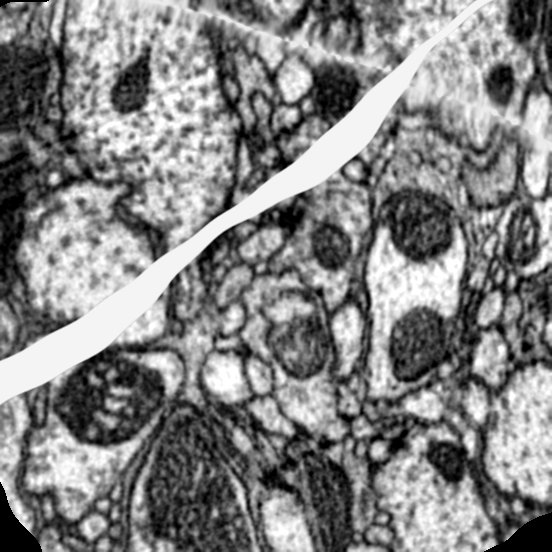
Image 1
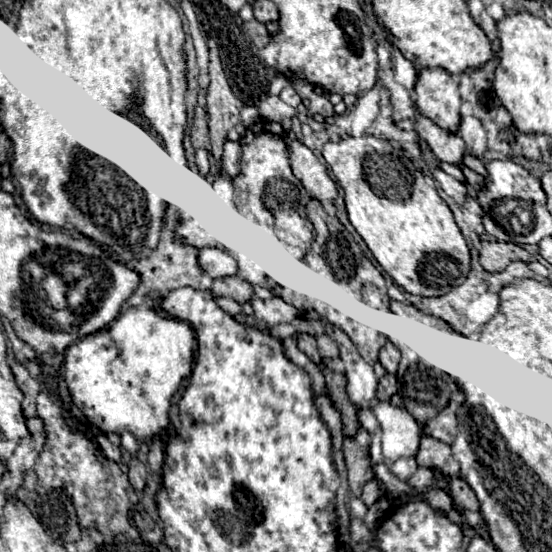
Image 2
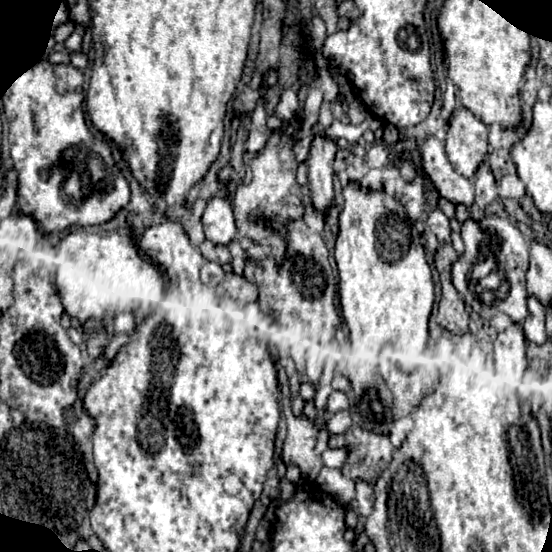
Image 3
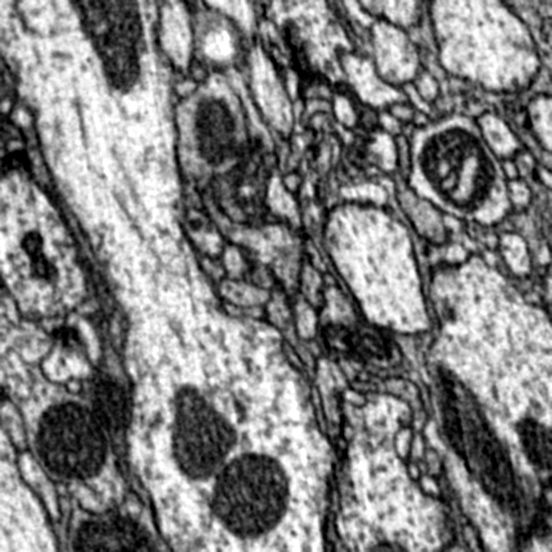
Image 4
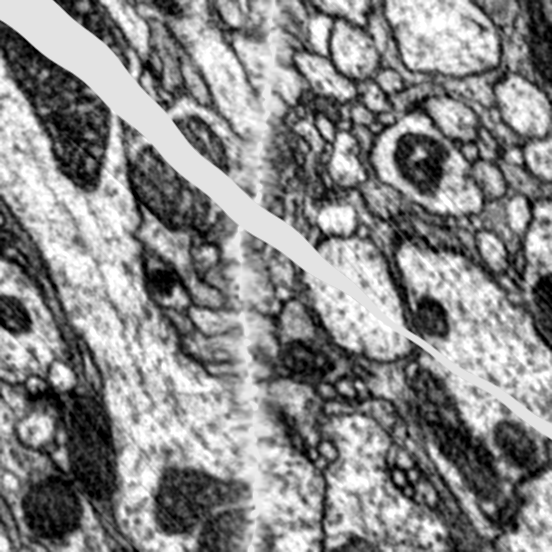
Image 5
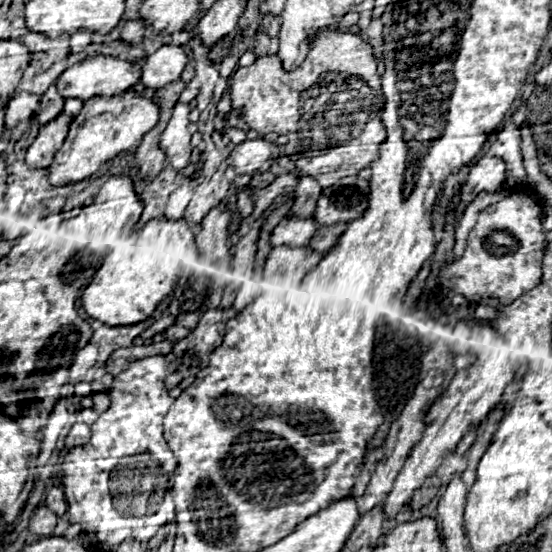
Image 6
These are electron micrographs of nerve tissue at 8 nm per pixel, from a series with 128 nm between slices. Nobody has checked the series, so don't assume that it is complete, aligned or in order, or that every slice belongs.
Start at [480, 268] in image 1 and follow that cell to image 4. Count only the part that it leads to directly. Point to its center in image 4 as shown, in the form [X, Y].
[380, 150]

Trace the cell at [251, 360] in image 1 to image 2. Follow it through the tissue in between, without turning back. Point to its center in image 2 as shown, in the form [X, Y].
[234, 149]

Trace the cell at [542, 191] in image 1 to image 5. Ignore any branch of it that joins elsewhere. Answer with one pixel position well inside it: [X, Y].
[490, 245]

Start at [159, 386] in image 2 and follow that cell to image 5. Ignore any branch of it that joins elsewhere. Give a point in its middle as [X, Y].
[38, 429]

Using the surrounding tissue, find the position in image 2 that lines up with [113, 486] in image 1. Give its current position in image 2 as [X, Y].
[19, 203]

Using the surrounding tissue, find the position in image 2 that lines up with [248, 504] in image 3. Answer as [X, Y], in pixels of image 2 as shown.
[332, 536]

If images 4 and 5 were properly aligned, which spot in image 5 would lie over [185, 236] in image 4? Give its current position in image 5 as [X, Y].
[156, 290]

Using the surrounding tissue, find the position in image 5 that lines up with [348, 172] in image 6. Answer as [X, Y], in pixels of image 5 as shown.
[155, 253]

